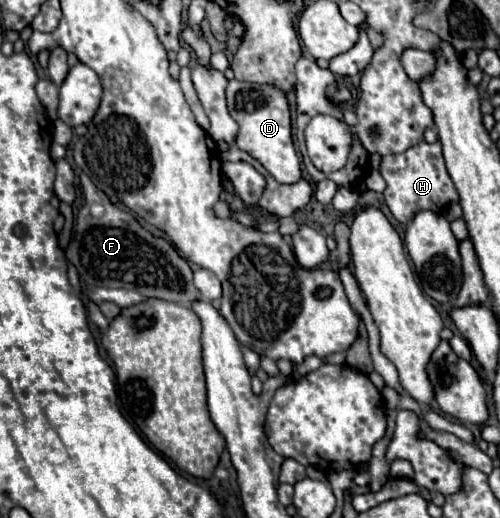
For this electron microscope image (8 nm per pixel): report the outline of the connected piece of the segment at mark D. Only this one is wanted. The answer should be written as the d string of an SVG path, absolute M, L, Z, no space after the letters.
M231 80L227 86L227 106L231 118L237 122L239 132L235 146L255 160L259 160L265 170L281 184L295 184L301 180L301 166L297 152L291 142L291 114L283 92L269 84L251 84Z

